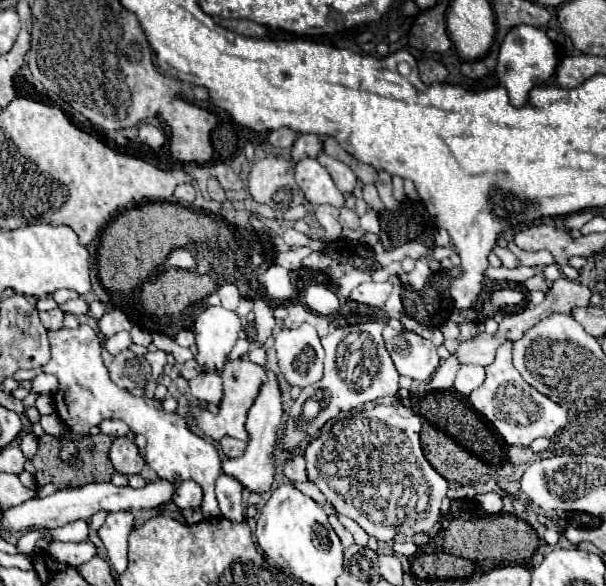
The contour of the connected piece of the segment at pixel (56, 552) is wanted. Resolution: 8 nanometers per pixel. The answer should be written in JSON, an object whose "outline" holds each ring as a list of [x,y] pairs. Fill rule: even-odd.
{"outline":[[[84,540],[84,542],[52,542],[48,546],[48,552],[62,564],[80,566],[80,564],[88,562],[90,558],[94,558],[98,554],[98,548],[90,540]]]}

